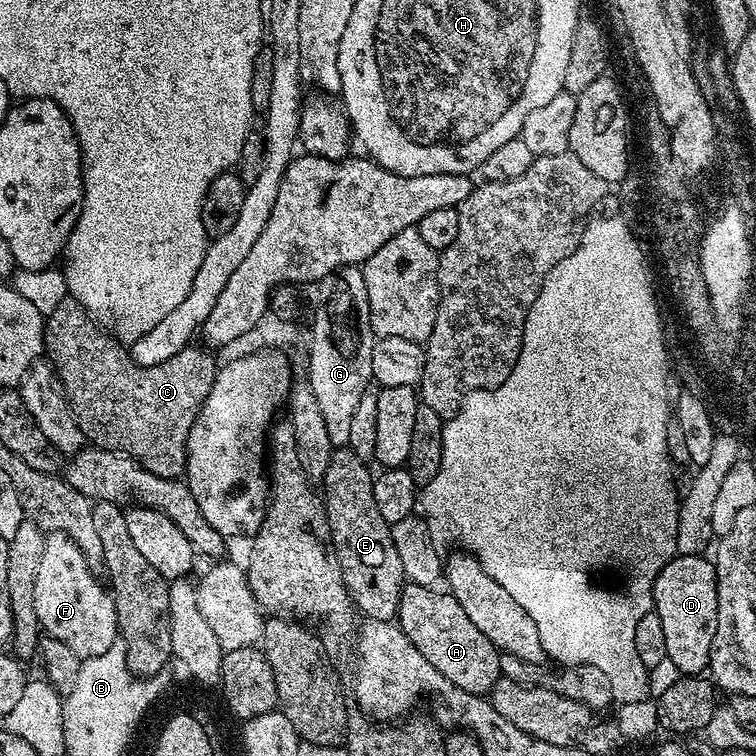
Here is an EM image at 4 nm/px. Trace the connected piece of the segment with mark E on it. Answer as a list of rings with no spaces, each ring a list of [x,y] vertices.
[[[347,446],[335,449],[330,458],[330,466],[326,466],[326,474],[322,481],[322,499],[324,512],[328,515],[328,531],[330,533],[330,548],[334,553],[334,564],[344,588],[352,596],[355,611],[362,613],[367,619],[396,620],[398,602],[405,586],[402,562],[398,559],[398,550],[394,550],[392,525],[382,518],[378,506],[374,502],[374,472],[369,465],[358,458]]]

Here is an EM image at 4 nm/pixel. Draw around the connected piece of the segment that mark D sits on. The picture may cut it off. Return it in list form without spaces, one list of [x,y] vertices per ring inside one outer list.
[[[707,555],[672,557],[658,574],[652,587],[652,603],[662,622],[666,637],[666,654],[683,675],[695,676],[703,673],[708,666],[710,650],[714,642],[714,630],[718,626],[718,590],[716,589],[716,566]]]

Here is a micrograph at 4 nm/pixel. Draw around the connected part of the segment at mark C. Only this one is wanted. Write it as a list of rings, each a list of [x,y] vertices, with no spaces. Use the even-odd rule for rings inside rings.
[[[72,296],[58,302],[58,310],[51,312],[44,321],[44,350],[47,363],[56,371],[61,384],[67,386],[68,402],[72,406],[72,413],[76,416],[85,441],[100,449],[135,457],[145,470],[156,474],[158,478],[183,477],[188,466],[190,426],[194,426],[198,410],[202,410],[202,402],[206,402],[206,394],[210,394],[210,386],[214,386],[214,378],[218,371],[218,363],[216,364],[215,358],[212,357],[215,355],[207,347],[189,346],[178,350],[174,358],[158,362],[158,366],[143,368],[134,363],[132,353],[125,345],[116,342],[111,345],[112,360],[106,361],[104,372],[100,372],[104,340],[106,341],[106,336],[100,325]]]

